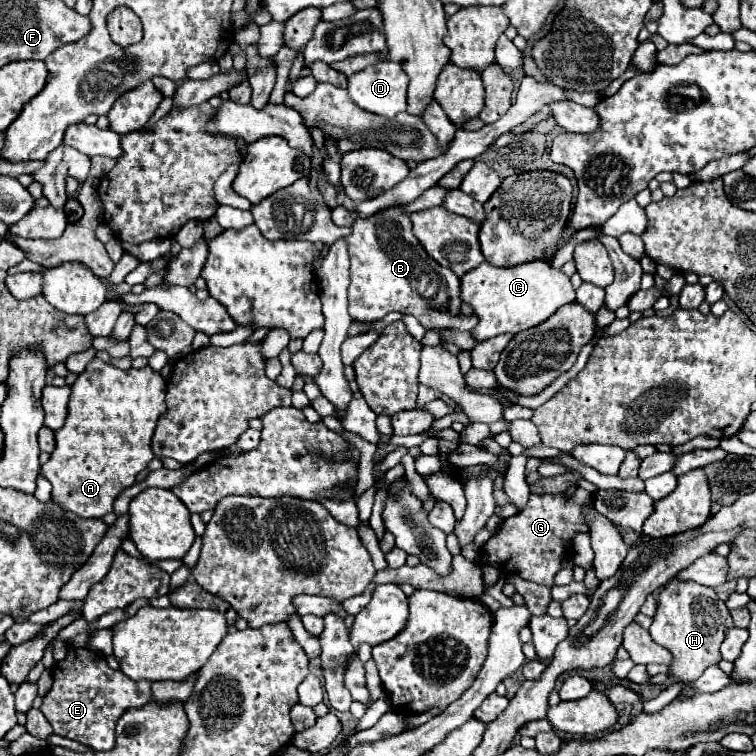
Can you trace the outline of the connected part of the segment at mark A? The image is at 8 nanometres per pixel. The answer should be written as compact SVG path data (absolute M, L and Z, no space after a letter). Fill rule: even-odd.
M93 359L71 387L65 425L55 431L55 449L49 461L41 465L39 475L53 485L51 501L83 519L101 519L103 515L111 513L113 501L119 497L119 493L131 487L137 473L143 471L155 457L151 451L151 437L163 411L165 379L151 371L151 367L121 371L109 363L103 363L101 359Z

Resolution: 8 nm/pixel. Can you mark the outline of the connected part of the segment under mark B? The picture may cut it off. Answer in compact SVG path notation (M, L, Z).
M405 205L385 207L365 219L357 217L351 235L343 237L343 241L351 259L349 315L355 321L377 321L391 311L399 311L413 315L425 329L469 331L477 323L477 317L459 317L459 277L425 253L413 233L411 213L405 211Z

